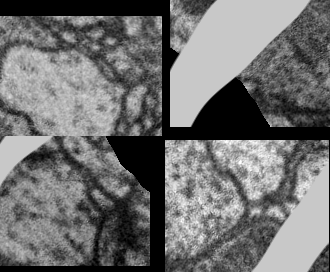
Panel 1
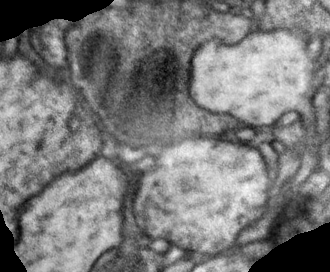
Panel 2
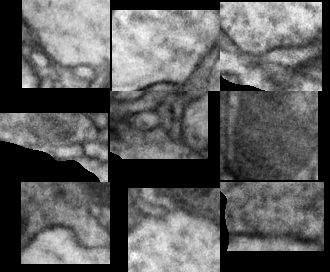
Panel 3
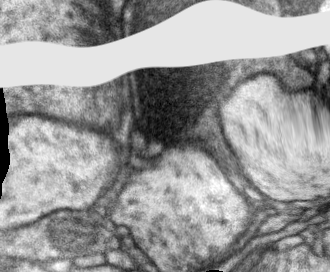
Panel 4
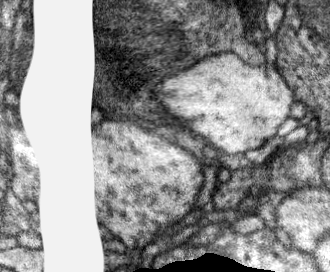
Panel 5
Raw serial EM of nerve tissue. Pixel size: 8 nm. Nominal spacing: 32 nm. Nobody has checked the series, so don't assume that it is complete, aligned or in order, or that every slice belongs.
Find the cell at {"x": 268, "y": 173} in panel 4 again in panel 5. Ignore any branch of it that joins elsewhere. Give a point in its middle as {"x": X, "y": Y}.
{"x": 239, "y": 107}

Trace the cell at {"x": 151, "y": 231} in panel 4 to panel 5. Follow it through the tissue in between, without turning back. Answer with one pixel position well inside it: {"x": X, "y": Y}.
{"x": 126, "y": 178}

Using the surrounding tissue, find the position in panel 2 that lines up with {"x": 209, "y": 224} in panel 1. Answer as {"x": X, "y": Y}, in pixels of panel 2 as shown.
{"x": 71, "y": 121}

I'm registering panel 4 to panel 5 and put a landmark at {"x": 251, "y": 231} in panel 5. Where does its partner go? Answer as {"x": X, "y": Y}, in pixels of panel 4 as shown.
{"x": 291, "y": 245}

